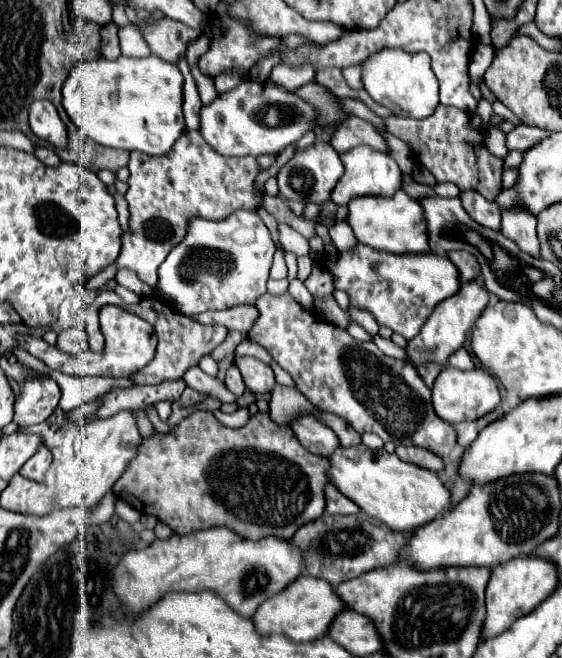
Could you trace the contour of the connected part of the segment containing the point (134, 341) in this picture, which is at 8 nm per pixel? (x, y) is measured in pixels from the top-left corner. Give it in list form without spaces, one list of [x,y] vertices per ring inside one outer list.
[[[104,306],[100,308],[100,328],[104,332],[106,338],[106,348],[102,354],[94,354],[90,350],[78,354],[78,356],[70,356],[60,352],[56,346],[48,346],[42,338],[30,338],[30,336],[20,336],[18,338],[18,348],[34,354],[36,358],[40,358],[42,362],[46,362],[46,366],[50,366],[52,370],[60,370],[64,374],[70,376],[130,376],[132,372],[144,368],[156,352],[156,332],[154,328],[142,320],[140,316],[122,310],[122,306]]]

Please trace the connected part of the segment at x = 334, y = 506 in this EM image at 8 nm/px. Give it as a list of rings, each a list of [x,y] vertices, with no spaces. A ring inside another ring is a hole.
[[[328,484],[326,486],[326,512],[328,514],[358,514],[360,510],[334,484]]]

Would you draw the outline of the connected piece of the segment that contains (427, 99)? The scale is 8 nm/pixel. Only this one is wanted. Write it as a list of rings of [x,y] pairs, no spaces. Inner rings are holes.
[[[392,48],[376,52],[362,64],[364,90],[372,100],[390,108],[396,116],[406,118],[428,118],[438,106],[438,78],[432,72],[428,54],[408,54]]]

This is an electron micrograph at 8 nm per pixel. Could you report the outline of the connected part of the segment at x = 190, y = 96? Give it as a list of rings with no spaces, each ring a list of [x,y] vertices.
[[[182,56],[176,66],[180,68],[182,76],[184,76],[184,118],[186,118],[186,130],[198,130],[200,128],[200,108],[202,108],[202,102],[200,102],[200,96],[198,96],[198,88],[196,88],[196,82],[190,74],[190,68],[188,68],[188,62],[186,62],[186,56]]]

